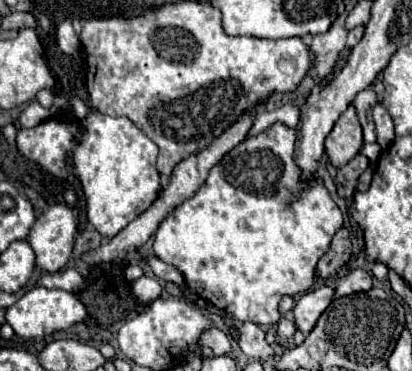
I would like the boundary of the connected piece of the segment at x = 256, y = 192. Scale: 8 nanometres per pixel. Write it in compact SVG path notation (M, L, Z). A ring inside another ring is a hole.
M275 122L275 126L269 126L267 130L259 132L255 138L247 138L243 140L241 144L237 144L231 152L227 152L219 164L215 164L207 176L207 182L197 190L197 194L189 200L185 200L181 206L177 206L163 222L161 226L157 228L155 232L155 242L153 242L153 254L179 268L189 290L195 292L197 296L201 296L203 300L207 300L211 306L219 308L219 310L225 310L229 312L235 320L249 320L249 322L255 322L255 324L265 324L265 326L273 326L281 320L281 312L279 312L279 302L283 296L295 296L295 294L305 294L307 290L311 290L313 282L315 282L315 264L317 260L327 252L329 244L331 244L331 238L333 234L343 226L343 214L341 210L337 208L337 204L331 200L325 184L321 178L317 176L311 176L307 180L301 180L301 170L299 166L295 164L293 160L293 152L295 152L295 142L297 142L297 130L295 128L289 128L289 126L283 126L281 122Z

